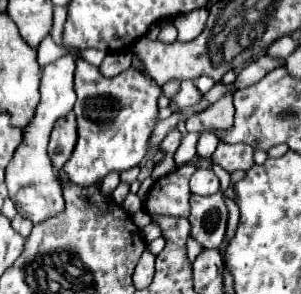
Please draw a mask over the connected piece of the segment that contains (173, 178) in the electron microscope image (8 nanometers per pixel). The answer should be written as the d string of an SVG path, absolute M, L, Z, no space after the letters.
M186 163L176 171L164 175L150 189L146 209L156 215L172 215L172 217L188 217L190 213L190 177L194 175L196 165Z

